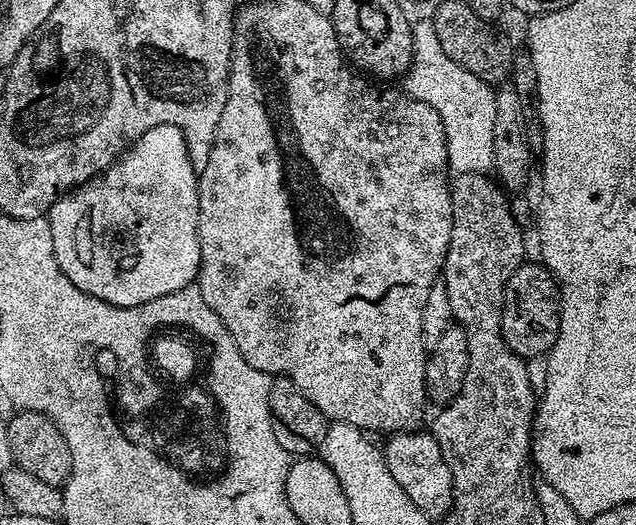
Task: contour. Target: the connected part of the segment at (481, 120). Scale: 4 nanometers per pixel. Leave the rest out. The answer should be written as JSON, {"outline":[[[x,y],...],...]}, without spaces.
{"outline":[[[425,18],[425,20],[416,21],[413,24],[413,61],[409,71],[403,77],[403,88],[419,102],[427,102],[427,106],[431,106],[431,110],[435,110],[435,114],[439,114],[439,118],[443,118],[450,168],[483,168],[489,162],[496,91],[486,80],[481,80],[475,74],[471,74],[471,70],[459,66],[459,62],[455,62],[451,58],[447,58],[447,54],[443,54],[443,46],[439,46],[439,34],[435,34],[432,19]]]}

